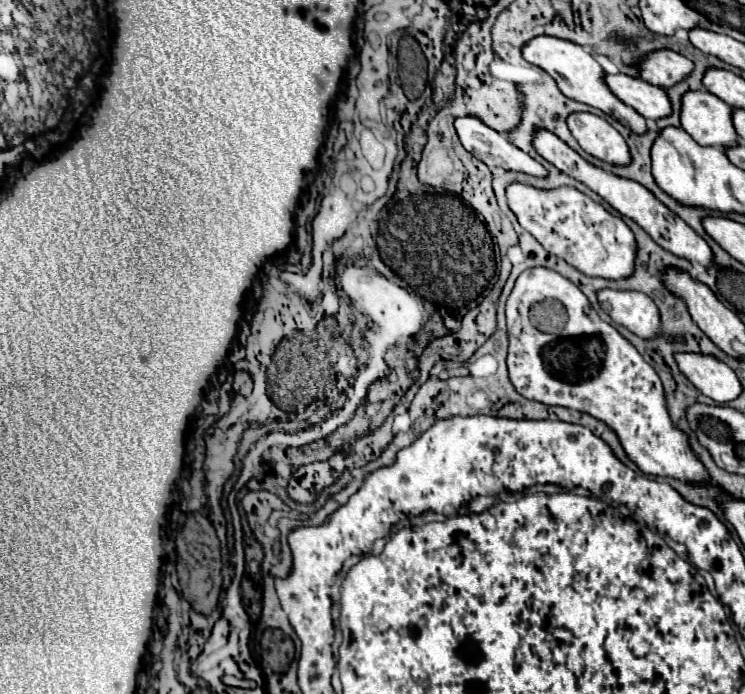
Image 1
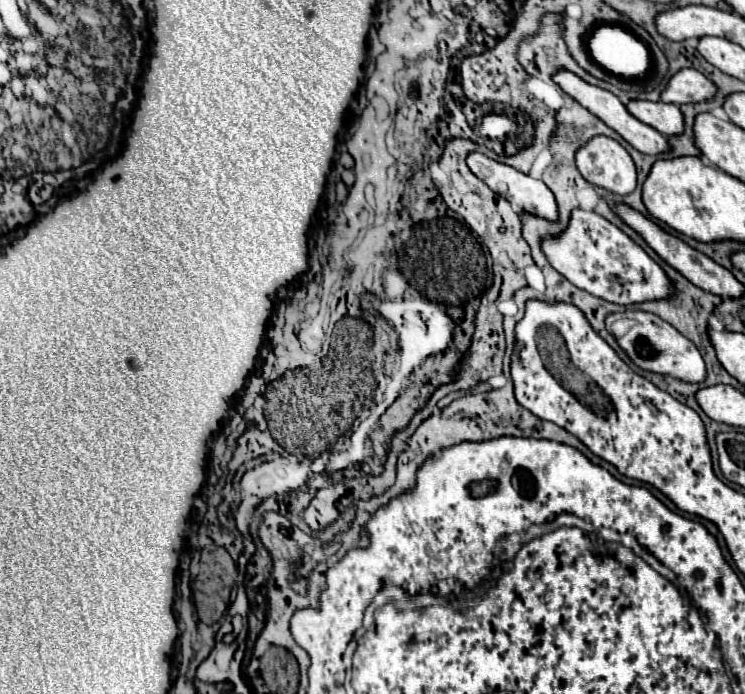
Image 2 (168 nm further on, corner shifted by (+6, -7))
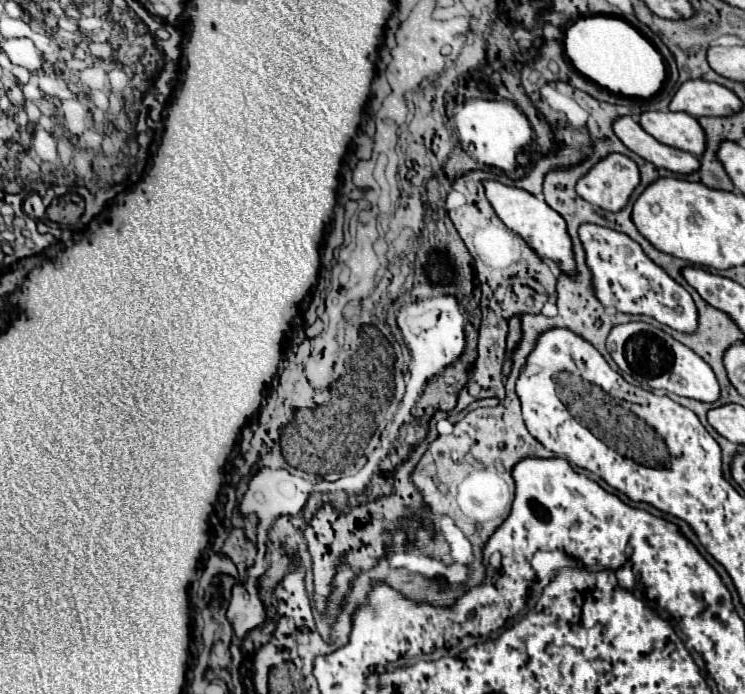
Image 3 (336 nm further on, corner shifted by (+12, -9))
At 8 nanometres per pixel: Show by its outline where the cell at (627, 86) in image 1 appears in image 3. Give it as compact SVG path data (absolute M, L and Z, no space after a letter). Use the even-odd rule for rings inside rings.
M642 112L640 126L662 144L680 148L696 156L704 152L704 130L698 120L688 116L686 112Z

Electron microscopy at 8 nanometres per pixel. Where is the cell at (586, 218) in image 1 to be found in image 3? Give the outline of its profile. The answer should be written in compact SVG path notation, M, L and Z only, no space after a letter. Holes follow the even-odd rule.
M582 224L578 228L578 236L586 250L586 266L592 274L592 288L604 306L612 306L626 314L652 316L680 332L696 330L698 314L690 294L660 266L656 266L630 236L598 224ZM676 308L682 308L682 312L676 312Z

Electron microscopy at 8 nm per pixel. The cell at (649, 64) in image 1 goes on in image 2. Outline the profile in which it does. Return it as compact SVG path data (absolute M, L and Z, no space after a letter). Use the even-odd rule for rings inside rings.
M682 68L678 74L672 76L660 100L666 104L696 104L712 100L716 92L716 84L710 82L704 74L694 68Z

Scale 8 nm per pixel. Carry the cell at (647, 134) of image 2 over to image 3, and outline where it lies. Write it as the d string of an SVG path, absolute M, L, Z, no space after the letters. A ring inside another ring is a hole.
M632 116L616 118L612 124L612 130L626 148L636 152L644 160L652 162L654 166L660 166L660 168L666 168L672 172L680 172L680 174L690 174L690 172L698 170L698 166L700 166L698 158L692 156L690 152L666 146L666 144L658 142L656 138L652 138L648 132L642 130L642 126Z

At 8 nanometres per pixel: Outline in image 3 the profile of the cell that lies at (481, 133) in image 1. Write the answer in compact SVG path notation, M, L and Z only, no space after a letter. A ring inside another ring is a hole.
M482 180L484 184L484 190L486 190L486 196L488 196L488 202L492 204L492 208L496 210L496 214L500 216L500 220L512 228L516 234L520 234L528 244L530 248L534 248L538 254L544 254L548 256L556 268L572 274L574 272L574 258L572 258L572 242L570 242L570 236L566 232L566 222L564 218L552 210L544 198L540 196L534 196L522 188L514 188L514 186L506 186L506 184L500 184L498 180Z

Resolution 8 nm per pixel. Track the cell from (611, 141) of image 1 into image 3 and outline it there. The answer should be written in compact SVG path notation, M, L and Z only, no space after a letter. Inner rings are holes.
M612 152L578 180L576 192L590 204L616 212L626 206L638 182L638 166L628 156Z

